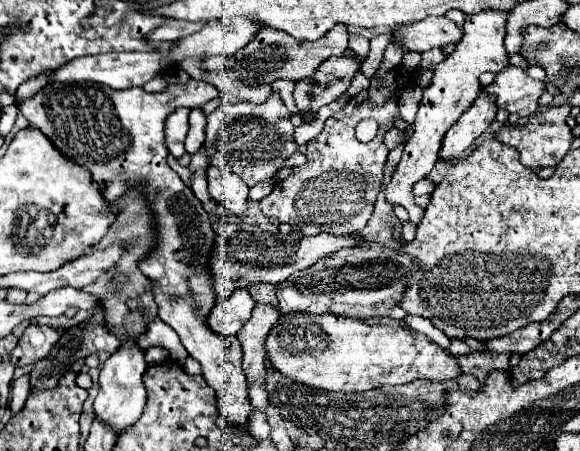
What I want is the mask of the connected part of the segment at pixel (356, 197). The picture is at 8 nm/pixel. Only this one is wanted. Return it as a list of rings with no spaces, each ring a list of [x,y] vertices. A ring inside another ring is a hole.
[[[401,66],[391,70],[383,80],[371,78],[371,86],[353,96],[347,108],[341,108],[327,118],[321,134],[307,142],[307,162],[295,168],[289,178],[277,182],[273,192],[259,202],[263,214],[275,216],[279,222],[289,224],[303,236],[315,236],[321,232],[329,232],[333,236],[359,234],[373,212],[373,204],[383,182],[383,168],[389,154],[383,144],[383,134],[393,128],[393,118],[399,114],[399,92],[411,82],[413,74],[405,72]],[[363,118],[373,118],[379,124],[377,136],[367,144],[361,144],[355,138],[355,126]]]

